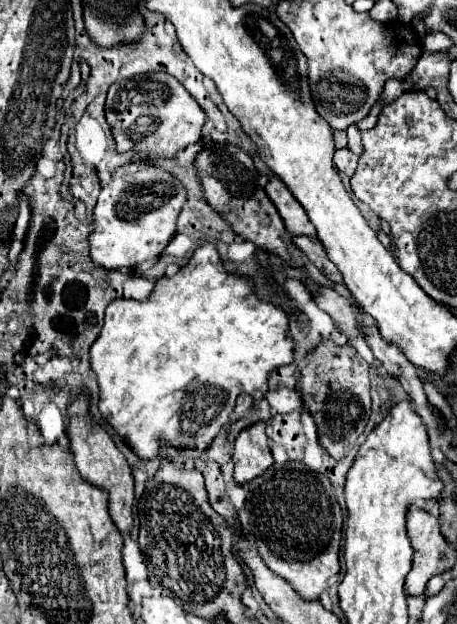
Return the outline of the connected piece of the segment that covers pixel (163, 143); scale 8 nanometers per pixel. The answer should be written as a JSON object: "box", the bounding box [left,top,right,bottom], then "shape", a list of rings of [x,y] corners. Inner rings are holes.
{"box":[106,71,204,157],"shape":[[[160,71],[116,81],[108,89],[106,121],[112,129],[118,153],[136,149],[148,157],[174,157],[200,139],[204,113],[182,83]]]}

